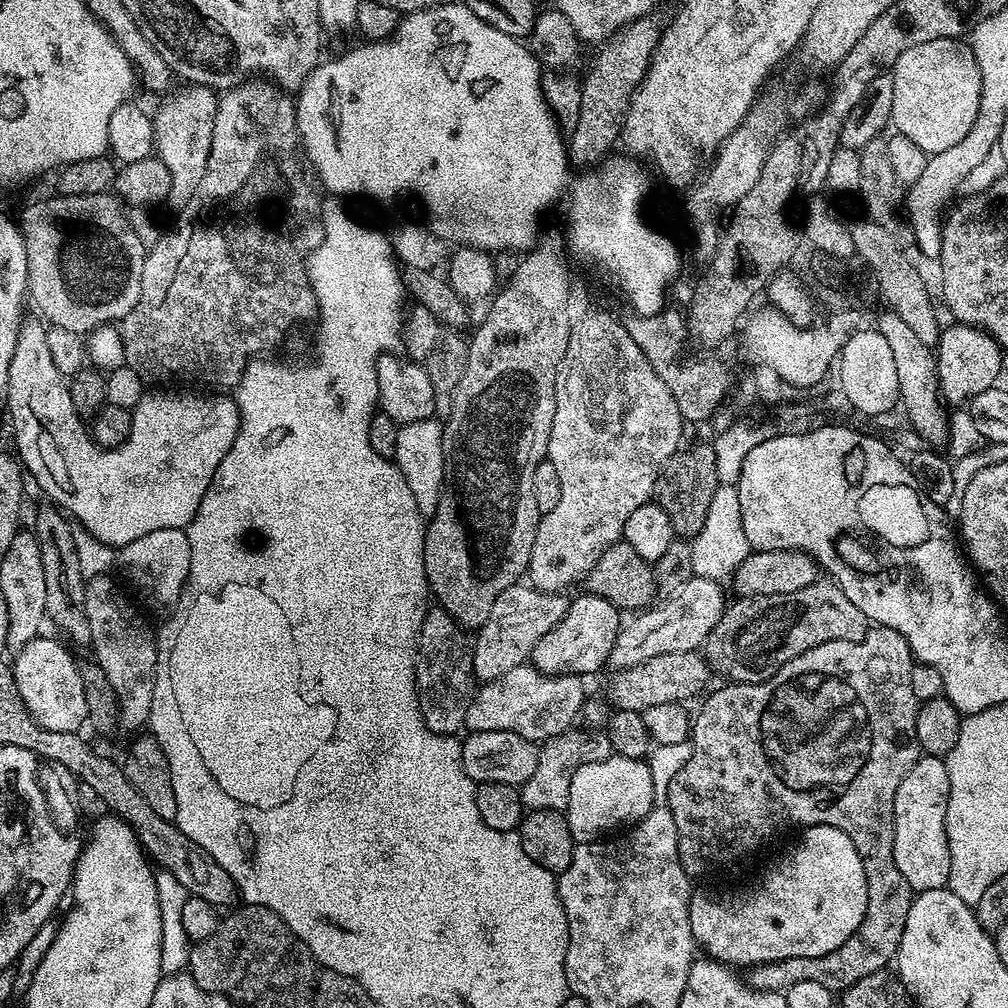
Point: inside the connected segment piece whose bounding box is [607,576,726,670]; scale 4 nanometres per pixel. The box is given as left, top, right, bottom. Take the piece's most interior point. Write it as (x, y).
(682, 622)

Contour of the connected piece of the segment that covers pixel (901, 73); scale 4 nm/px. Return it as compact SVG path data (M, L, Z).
M938 38L934 42L922 42L922 46L910 46L910 50L898 54L898 62L890 69L894 98L891 123L896 124L899 135L922 146L926 153L946 150L966 138L974 118L978 118L978 106L982 102L982 74L971 47L963 39Z

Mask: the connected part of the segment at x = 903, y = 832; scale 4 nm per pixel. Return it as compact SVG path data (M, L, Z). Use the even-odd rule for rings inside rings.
M927 754L902 778L894 794L894 862L913 893L943 888L950 878L949 798L948 765L941 757Z

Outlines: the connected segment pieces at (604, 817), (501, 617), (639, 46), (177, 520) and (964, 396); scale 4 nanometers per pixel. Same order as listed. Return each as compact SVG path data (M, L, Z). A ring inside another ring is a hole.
M613 754L598 762L584 763L575 771L571 779L570 798L564 811L573 841L588 843L636 823L648 814L652 807L655 807L654 799L656 799L656 792L647 761Z
M518 582L502 594L498 594L498 602L490 609L490 618L475 633L473 647L473 674L480 682L497 680L502 674L514 670L514 666L525 663L532 655L532 648L568 612L570 603L567 595L558 592L540 592L527 582Z
M652 18L631 20L627 26L619 28L599 45L600 53L597 54L588 77L583 77L580 85L581 114L578 115L578 124L571 130L566 144L569 161L577 169L595 169L613 151L612 143L621 139L624 115L652 65L652 55L660 41L662 28L654 21Z
M28 318L21 323L18 342L14 342L6 405L8 416L12 419L12 432L16 435L15 451L27 475L36 479L37 486L49 496L45 497L55 507L67 513L75 523L84 526L94 538L114 549L124 548L154 530L171 527L187 529L206 490L212 485L222 458L226 458L230 446L234 446L234 438L238 438L240 411L235 399L228 394L203 396L200 390L145 391L131 411L132 425L121 439L124 441L116 449L99 448L70 398L69 381L54 366L46 343L48 328L45 321L35 319Z
M959 322L951 326L953 328L945 327L941 331L940 338L934 345L936 377L940 383L941 397L949 405L952 403L952 406L960 406L999 381L996 379L1000 376L1002 349L990 333L980 328L971 328L968 324Z

